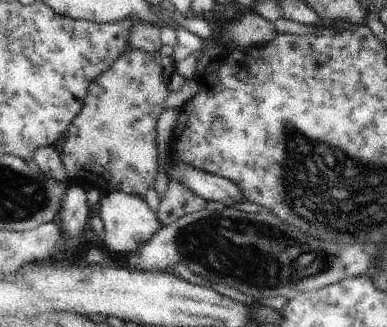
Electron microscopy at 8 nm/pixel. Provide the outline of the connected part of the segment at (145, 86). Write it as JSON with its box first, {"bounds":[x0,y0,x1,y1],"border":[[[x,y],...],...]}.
{"bounds":[60,48,176,196],"border":[[[136,48],[128,49],[112,66],[90,83],[80,114],[72,121],[68,134],[60,143],[60,153],[64,168],[74,182],[91,182],[96,188],[100,180],[100,192],[122,190],[132,196],[141,196],[154,188],[156,171],[156,124],[160,114],[166,109],[166,98],[170,96],[170,78],[175,73],[176,61],[160,52],[142,52]]]}

